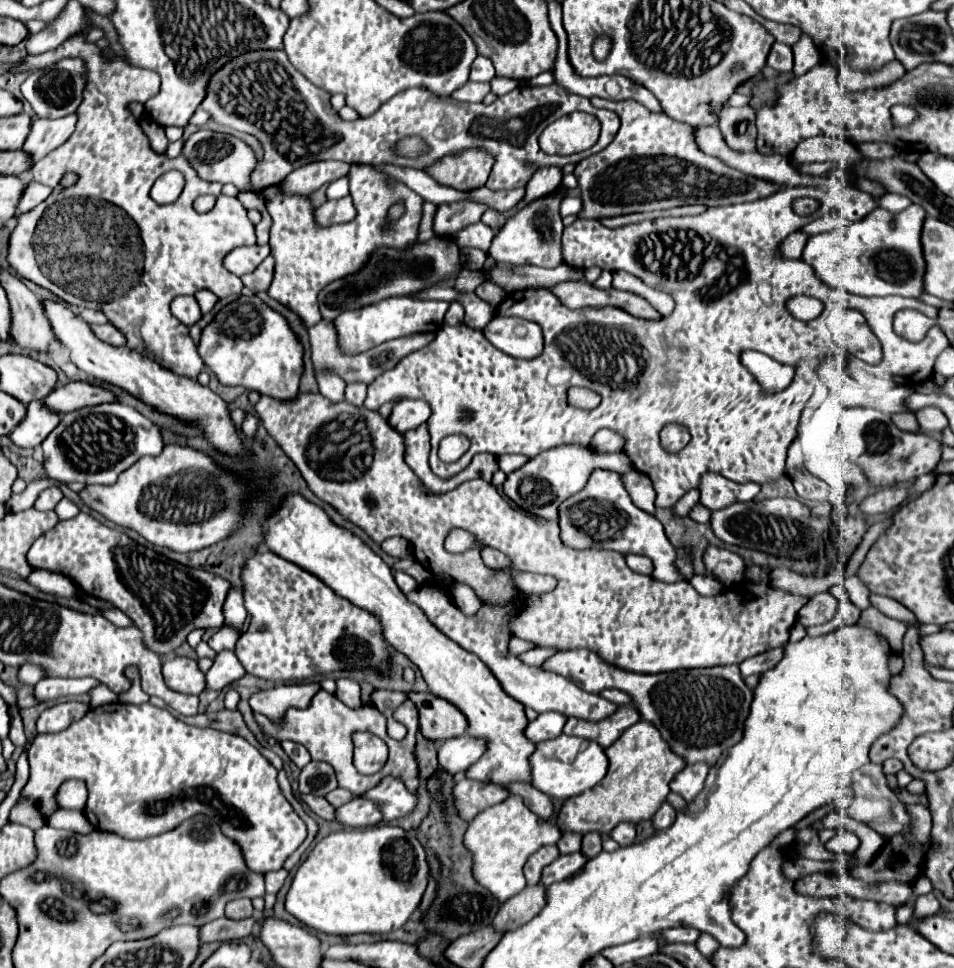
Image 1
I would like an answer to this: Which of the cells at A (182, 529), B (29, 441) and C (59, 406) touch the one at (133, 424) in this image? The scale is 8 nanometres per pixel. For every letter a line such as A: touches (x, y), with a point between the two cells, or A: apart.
A: touches (127, 469)
B: touches (51, 431)
C: touches (88, 406)

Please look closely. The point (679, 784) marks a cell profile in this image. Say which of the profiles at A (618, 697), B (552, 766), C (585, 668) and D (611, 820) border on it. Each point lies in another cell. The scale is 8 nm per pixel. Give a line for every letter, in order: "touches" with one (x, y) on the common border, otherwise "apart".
A: apart
B: apart
C: touches (699, 762)
D: touches (673, 777)

